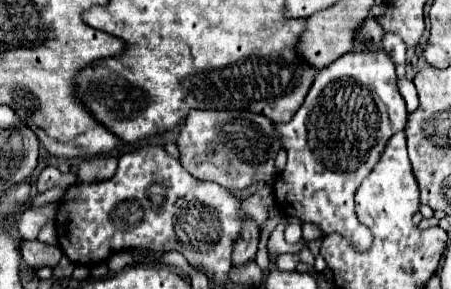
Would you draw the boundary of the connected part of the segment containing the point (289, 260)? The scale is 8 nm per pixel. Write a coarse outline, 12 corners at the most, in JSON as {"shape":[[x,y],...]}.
{"shape":[[279,255],[279,271],[295,271],[297,255]]}

